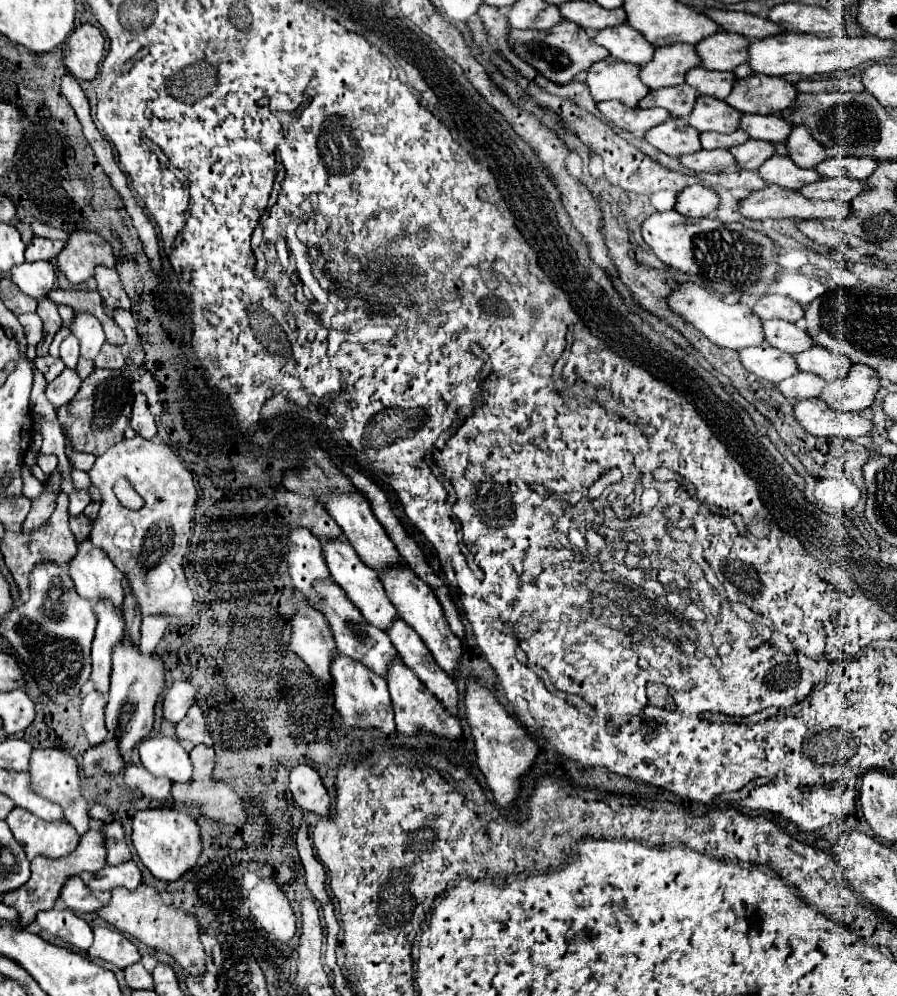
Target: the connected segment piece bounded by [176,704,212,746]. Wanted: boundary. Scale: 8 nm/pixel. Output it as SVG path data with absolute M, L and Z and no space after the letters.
M194 704L188 712L188 716L176 724L176 736L180 740L192 740L194 744L206 744L206 746L212 746L212 738L208 734L208 728L206 728L206 720L204 720L204 714L200 710L198 704Z

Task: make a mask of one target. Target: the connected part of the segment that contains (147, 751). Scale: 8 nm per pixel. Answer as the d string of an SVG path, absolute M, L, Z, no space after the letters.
M146 738L140 744L142 766L154 776L166 776L172 782L188 782L192 776L192 764L186 750L176 738Z

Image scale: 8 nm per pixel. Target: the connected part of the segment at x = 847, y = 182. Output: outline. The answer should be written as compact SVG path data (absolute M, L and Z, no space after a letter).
M824 178L814 184L804 186L800 192L806 198L820 198L820 200L838 200L850 202L866 188L866 182L854 178Z

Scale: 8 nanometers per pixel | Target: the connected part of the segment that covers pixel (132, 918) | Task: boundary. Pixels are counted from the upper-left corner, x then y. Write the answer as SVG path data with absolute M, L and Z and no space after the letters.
M142 884L136 890L126 890L126 888L114 888L110 902L98 910L96 914L100 918L104 918L108 924L112 924L118 932L130 934L132 938L136 938L138 942L146 944L148 948L154 950L162 950L166 954L170 954L178 964L182 964L182 968L190 974L190 976L202 976L206 970L206 962L208 956L204 952L204 946L200 942L200 922L196 916L174 908L174 906L166 906L158 894L158 890Z

